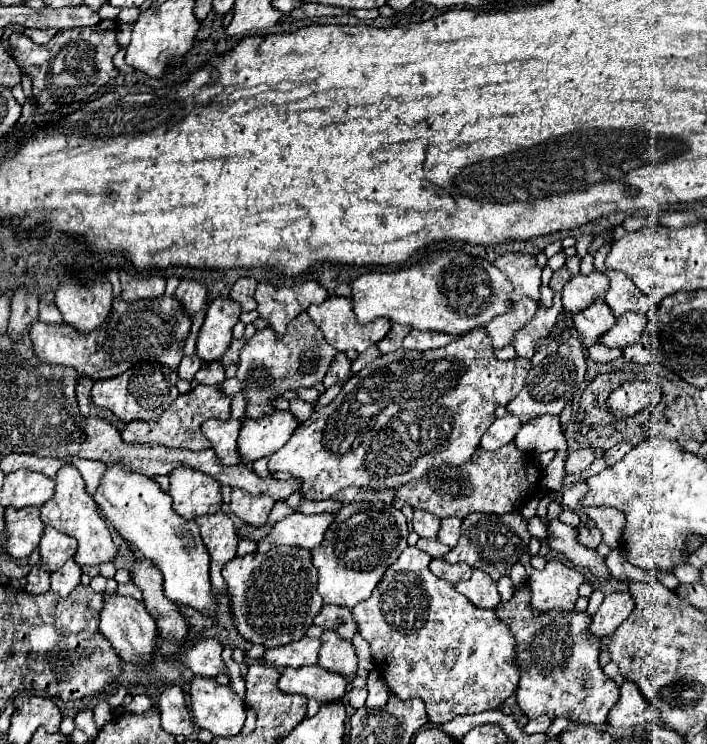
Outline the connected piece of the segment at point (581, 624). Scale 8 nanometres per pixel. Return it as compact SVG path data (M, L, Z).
M524 583L522 587L518 587L514 591L510 601L500 603L494 609L498 619L504 621L504 625L510 629L510 633L516 639L516 657L514 659L520 667L520 683L518 683L518 689L516 689L518 707L530 719L548 713L548 715L554 715L554 717L570 715L572 721L602 725L606 721L606 715L608 715L610 707L618 701L618 685L604 675L604 671L598 663L602 639L590 633L590 623L592 623L590 619L592 617L586 611L576 611L576 609L572 609L572 613L560 613L560 611L554 609L552 613L532 615L530 599L532 599L532 593L528 593L528 583Z

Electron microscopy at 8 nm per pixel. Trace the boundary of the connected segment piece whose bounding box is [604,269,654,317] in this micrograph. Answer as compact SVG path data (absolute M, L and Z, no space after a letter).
M604 269L604 275L610 277L610 287L604 301L610 305L616 317L620 317L624 311L648 313L654 307L652 301L644 293L640 293L640 289L636 289L634 281L626 273Z

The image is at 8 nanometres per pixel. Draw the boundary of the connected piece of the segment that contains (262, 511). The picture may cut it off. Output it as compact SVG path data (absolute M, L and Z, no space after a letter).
M232 489L230 511L238 515L242 521L246 521L248 525L254 525L254 527L266 525L272 507L274 507L274 499L270 495L252 497L240 489Z

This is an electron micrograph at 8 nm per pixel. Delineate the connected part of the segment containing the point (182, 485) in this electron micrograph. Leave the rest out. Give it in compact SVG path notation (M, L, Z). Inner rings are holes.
M180 465L170 475L170 495L174 499L174 511L184 519L208 515L220 511L220 485L216 479Z

